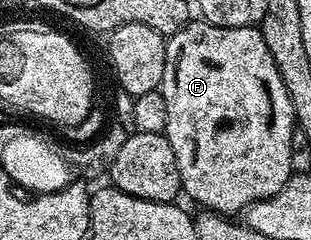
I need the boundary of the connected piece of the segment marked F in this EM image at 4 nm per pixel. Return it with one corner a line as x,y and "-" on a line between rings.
193,20
179,32
168,35
165,44
163,80
159,89
163,100
167,100
167,128
164,135
171,144
171,152
175,152
175,164
179,164
182,191
186,195
189,193
201,208
226,216
237,216
248,210
250,206
254,206
256,202
273,198
283,188
283,184
287,184
290,174
293,173
291,138
295,119
289,93
287,88
283,88
283,76
279,76
279,68
275,68
275,60
271,60
271,52
267,52
267,44
263,44
263,36
256,25
217,27
204,20

